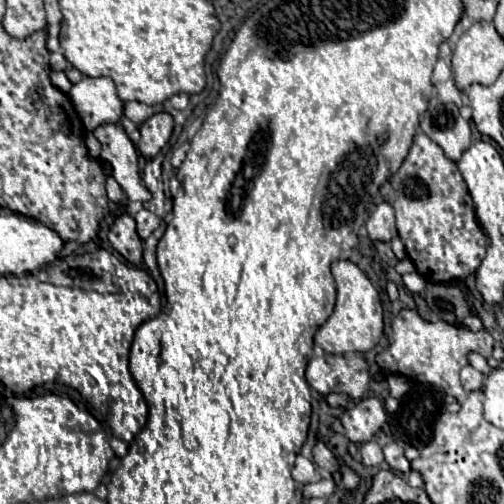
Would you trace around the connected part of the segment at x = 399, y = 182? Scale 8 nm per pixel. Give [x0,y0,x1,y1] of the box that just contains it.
[387,133,487,283]

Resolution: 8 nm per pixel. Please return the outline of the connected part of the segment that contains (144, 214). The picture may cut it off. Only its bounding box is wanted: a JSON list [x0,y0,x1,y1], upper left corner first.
[135,209,159,239]

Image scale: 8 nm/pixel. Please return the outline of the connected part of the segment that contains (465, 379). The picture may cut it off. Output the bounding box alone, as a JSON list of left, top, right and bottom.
[461,365,483,393]

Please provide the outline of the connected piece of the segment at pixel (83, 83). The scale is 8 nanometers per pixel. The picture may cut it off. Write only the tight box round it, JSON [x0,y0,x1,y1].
[69,77,123,131]

